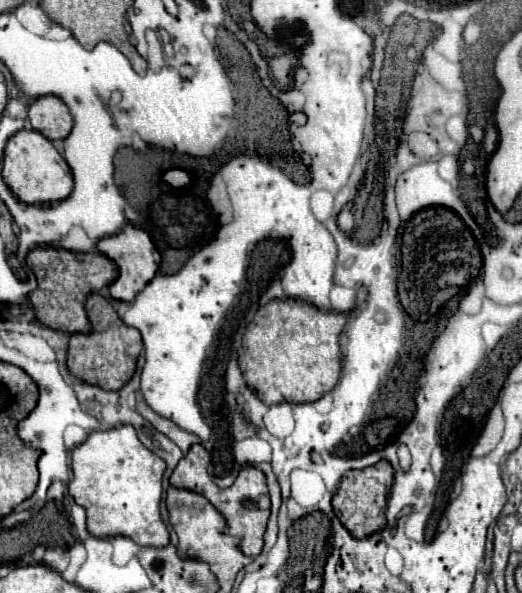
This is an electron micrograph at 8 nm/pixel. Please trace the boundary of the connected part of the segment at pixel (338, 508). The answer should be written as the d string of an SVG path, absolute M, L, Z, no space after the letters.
M379 461L359 471L347 471L341 477L339 487L333 495L333 509L339 521L347 527L347 531L353 537L359 537L359 539L369 537L379 529L383 529L383 525L387 525L385 507L387 507L387 495L389 495L391 483L393 483L393 467L389 465L389 461Z

